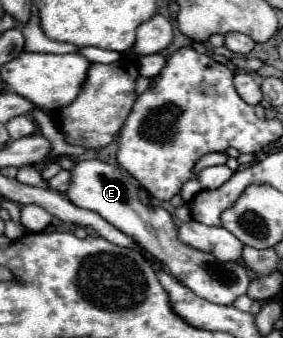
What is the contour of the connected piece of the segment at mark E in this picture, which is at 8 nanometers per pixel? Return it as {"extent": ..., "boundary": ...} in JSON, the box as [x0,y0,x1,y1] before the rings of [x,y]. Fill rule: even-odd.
{"extent":[66,159,250,305],"boundary":[[[92,159],[92,161],[78,161],[74,165],[74,169],[70,171],[70,175],[72,175],[72,179],[70,179],[70,187],[66,191],[66,197],[76,207],[96,211],[98,215],[108,219],[108,223],[112,223],[114,227],[118,227],[126,235],[132,235],[142,245],[142,249],[146,253],[160,259],[162,265],[182,285],[192,289],[198,297],[218,303],[218,305],[232,305],[236,297],[246,293],[246,289],[250,285],[250,279],[246,275],[246,267],[240,263],[226,263],[224,265],[224,263],[212,259],[212,255],[208,255],[208,253],[192,251],[190,247],[184,247],[178,241],[172,215],[162,207],[154,207],[154,211],[152,211],[146,205],[142,205],[142,201],[138,197],[136,181],[126,171],[122,171],[120,167],[112,167],[106,161]]]}

